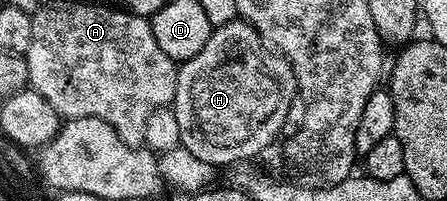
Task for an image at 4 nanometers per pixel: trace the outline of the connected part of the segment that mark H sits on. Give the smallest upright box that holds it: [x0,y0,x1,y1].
[172,18,298,169]

